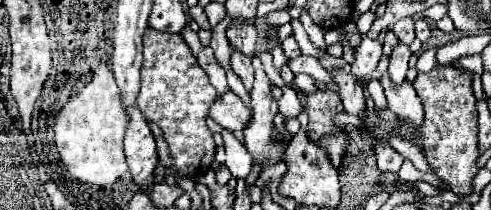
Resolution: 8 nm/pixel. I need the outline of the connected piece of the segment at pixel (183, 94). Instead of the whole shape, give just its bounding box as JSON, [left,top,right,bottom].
[138,28,216,182]

